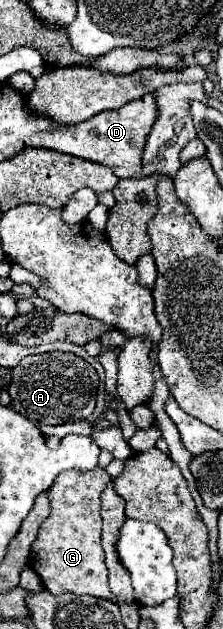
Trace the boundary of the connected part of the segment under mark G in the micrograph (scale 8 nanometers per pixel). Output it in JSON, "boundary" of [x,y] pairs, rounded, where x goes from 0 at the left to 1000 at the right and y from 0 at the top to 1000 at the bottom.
{"boundary":[[[426,741],[417,747],[300,747],[274,750],[238,773],[220,776],[229,792],[229,817],[184,833],[175,849],[139,868],[130,881],[130,903],[148,903],[202,935],[238,944],[399,944],[462,954],[516,954],[516,948],[489,938],[480,925],[480,900],[471,884],[453,871],[453,804],[444,789],[471,779],[471,773],[498,766],[489,754]]]}

